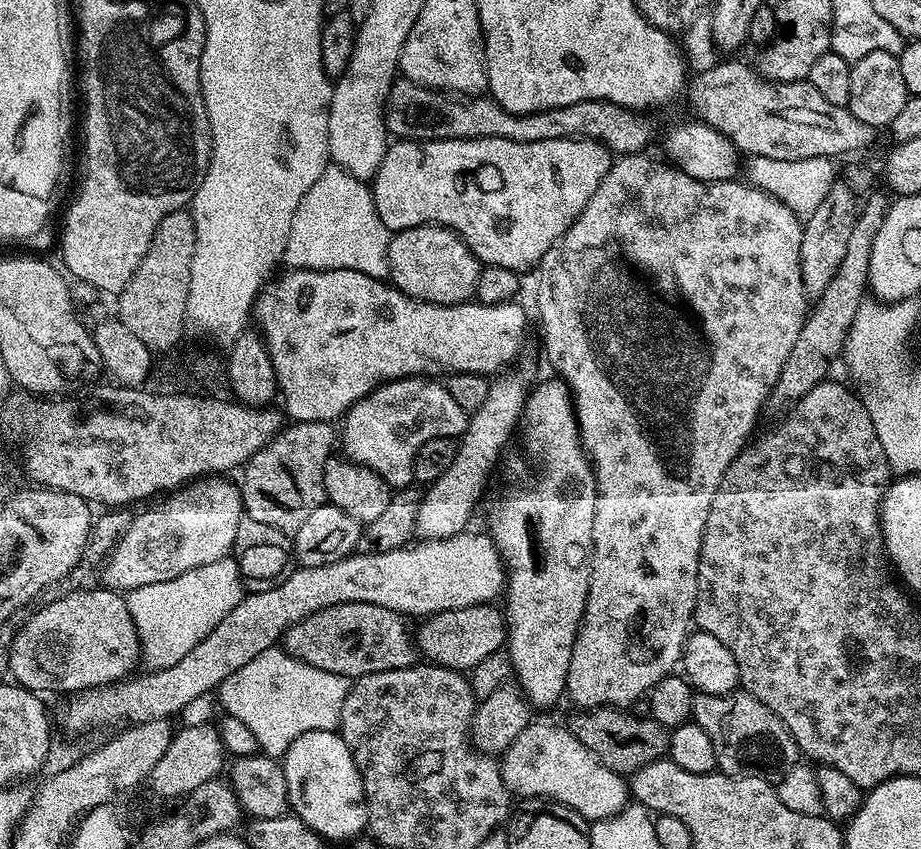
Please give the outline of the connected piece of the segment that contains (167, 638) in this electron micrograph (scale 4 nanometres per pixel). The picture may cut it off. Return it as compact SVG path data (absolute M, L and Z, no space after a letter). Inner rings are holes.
M225 558L218 562L209 562L207 566L198 566L198 570L186 570L186 574L178 574L178 578L170 578L170 582L156 582L154 586L138 586L138 590L127 593L128 609L136 619L136 629L140 631L140 654L148 668L157 670L174 666L174 662L182 662L202 638L238 606L238 602L246 595L244 582L235 559Z

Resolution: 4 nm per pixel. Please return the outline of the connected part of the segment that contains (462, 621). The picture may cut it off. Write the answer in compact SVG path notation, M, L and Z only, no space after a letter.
M480 604L462 610L440 611L427 617L416 630L417 651L429 662L440 667L468 672L483 664L490 654L501 651L507 643L507 621L495 605Z

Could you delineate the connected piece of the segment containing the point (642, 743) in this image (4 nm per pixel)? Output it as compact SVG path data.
M590 708L575 713L570 730L586 750L590 750L610 770L621 774L634 774L642 766L668 756L669 729L647 715L635 716L632 710L613 708Z

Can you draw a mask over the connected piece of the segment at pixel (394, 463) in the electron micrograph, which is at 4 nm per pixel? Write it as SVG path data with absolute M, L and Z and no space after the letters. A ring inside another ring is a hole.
M407 376L401 380L390 380L380 384L370 395L364 396L355 406L353 406L353 408L348 409L342 417L344 429L342 427L339 429L338 444L341 449L344 447L342 452L347 459L352 460L356 464L366 466L370 470L374 470L388 483L389 488L399 490L409 487L410 481L412 480L412 463L418 454L418 450L422 446L426 446L426 442L430 442L430 438L459 438L463 436L468 428L469 419L470 413L466 410L462 410L462 406L458 406L458 402L454 402L454 398L450 398L447 387L445 387L439 379L429 378L427 376Z

